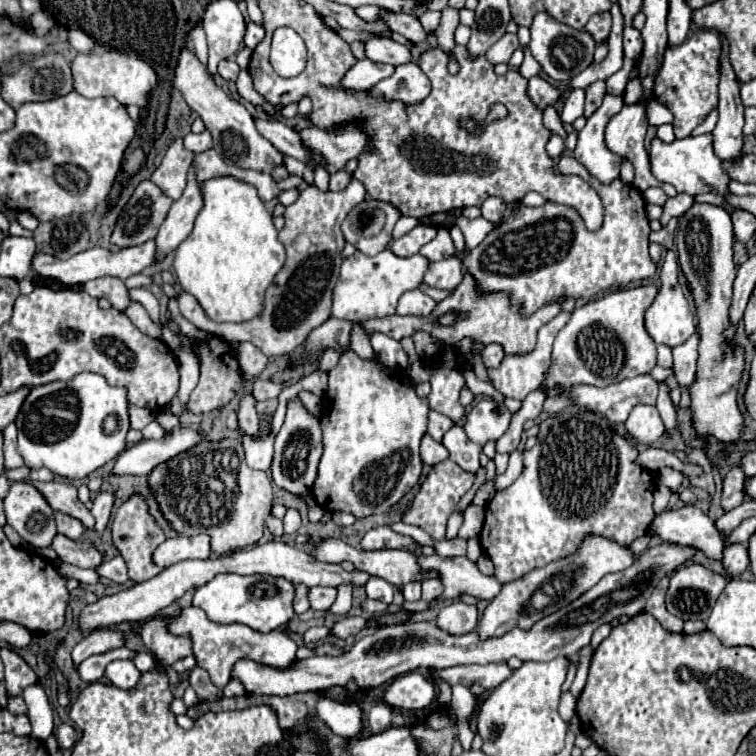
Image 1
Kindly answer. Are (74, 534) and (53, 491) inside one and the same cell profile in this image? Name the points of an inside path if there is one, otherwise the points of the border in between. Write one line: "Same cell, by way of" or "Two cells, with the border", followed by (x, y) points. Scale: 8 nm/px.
Two cells, with the border (54, 512), (63, 512), (63, 514), (76, 518), (86, 529)

